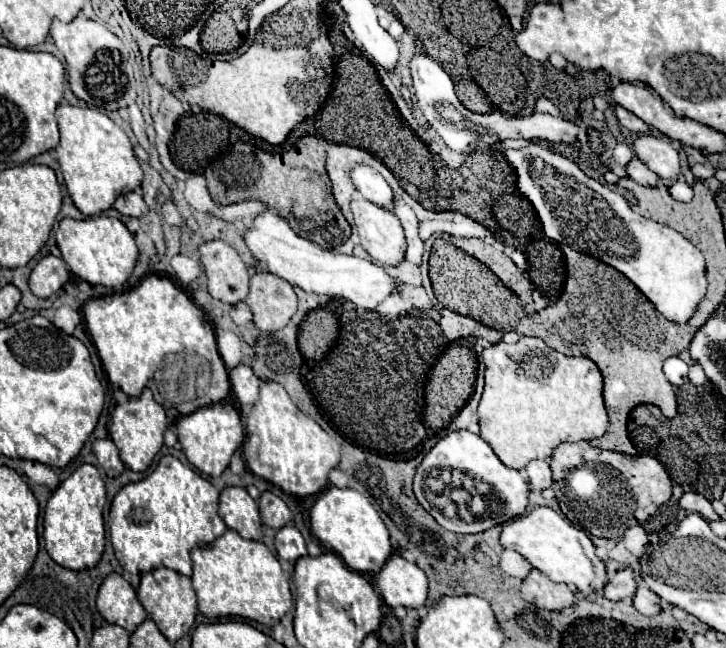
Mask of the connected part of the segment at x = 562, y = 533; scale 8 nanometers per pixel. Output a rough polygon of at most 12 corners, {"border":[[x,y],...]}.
{"border":[[550,507],[502,525],[500,545],[582,593],[606,585],[588,533]]}

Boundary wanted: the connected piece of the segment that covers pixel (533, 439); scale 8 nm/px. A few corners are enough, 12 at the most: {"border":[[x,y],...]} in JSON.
{"border":[[538,337],[482,351],[480,437],[510,469],[608,429],[602,375]]}

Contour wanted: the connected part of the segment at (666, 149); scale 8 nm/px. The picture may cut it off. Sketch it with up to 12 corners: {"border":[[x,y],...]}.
{"border":[[640,135],[634,153],[660,179],[680,175],[678,151],[666,139]]}

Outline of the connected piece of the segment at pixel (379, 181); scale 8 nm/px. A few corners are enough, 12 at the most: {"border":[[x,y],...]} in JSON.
{"border":[[370,165],[350,169],[354,187],[372,203],[392,209],[392,189]]}

